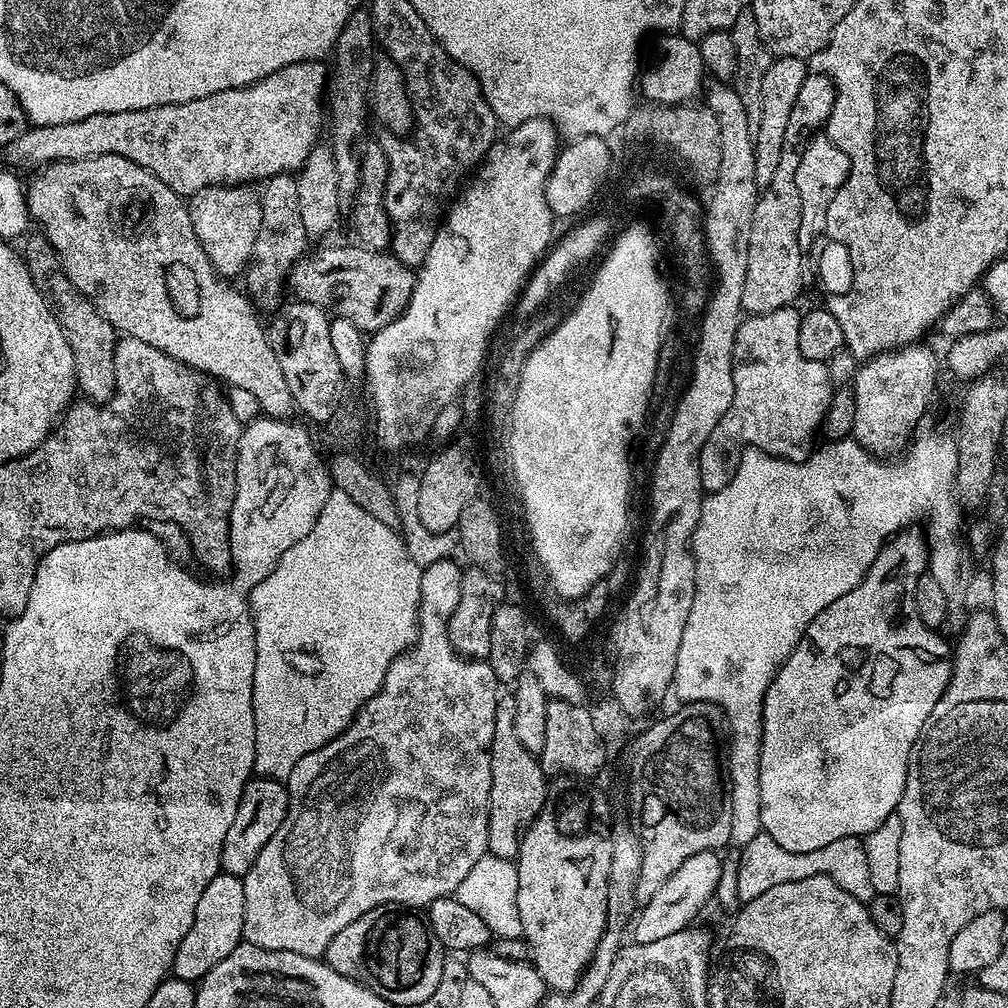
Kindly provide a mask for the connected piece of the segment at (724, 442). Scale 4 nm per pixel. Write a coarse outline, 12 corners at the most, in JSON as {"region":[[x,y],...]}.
{"region":[[792,306],[741,319],[736,398],[700,454],[732,477],[741,441],[799,462],[834,391]]}

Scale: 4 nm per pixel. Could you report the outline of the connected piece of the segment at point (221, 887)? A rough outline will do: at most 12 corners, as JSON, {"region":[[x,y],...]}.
{"region":[[243,879],[198,898],[171,975],[196,982],[242,942]]}

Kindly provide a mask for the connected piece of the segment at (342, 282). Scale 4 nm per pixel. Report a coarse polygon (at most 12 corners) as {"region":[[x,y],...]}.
{"region":[[320,248],[286,288],[382,330],[410,302],[416,272],[387,251]]}

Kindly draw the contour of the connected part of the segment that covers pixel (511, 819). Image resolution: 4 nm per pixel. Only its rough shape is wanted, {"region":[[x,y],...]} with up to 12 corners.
{"region":[[515,695],[496,701],[488,852],[512,860],[550,791],[514,734]]}

